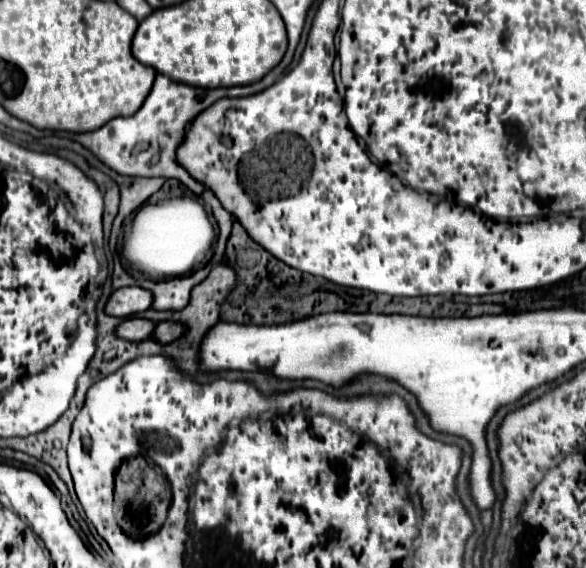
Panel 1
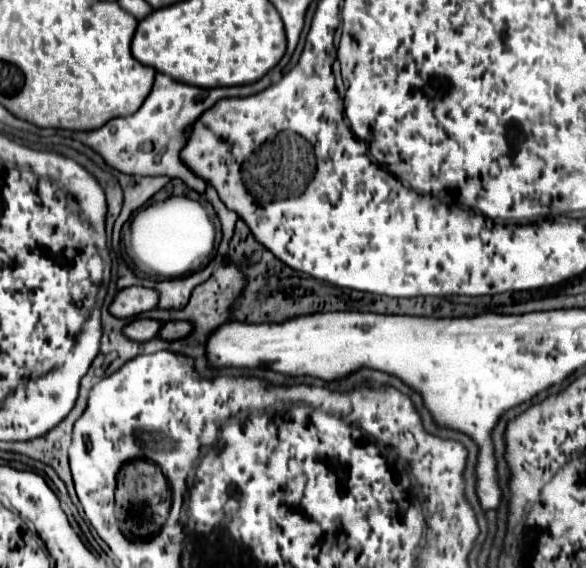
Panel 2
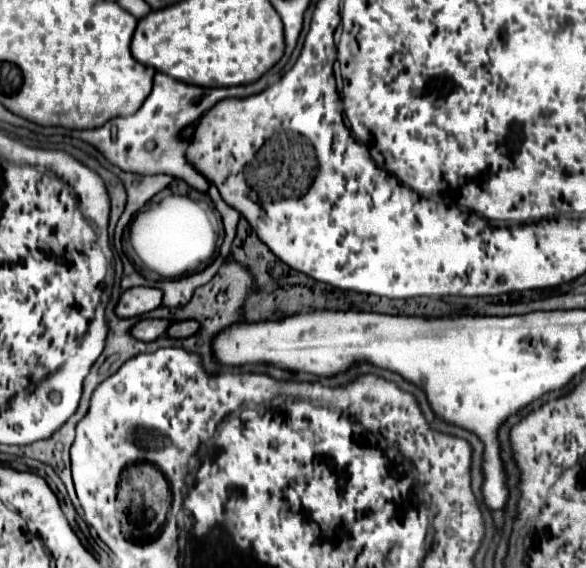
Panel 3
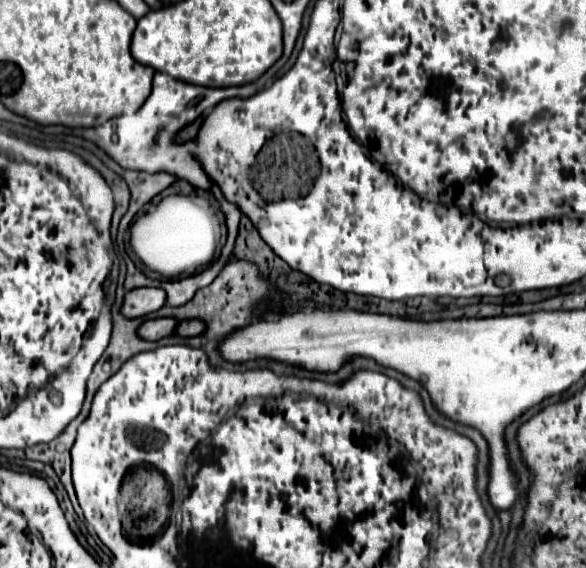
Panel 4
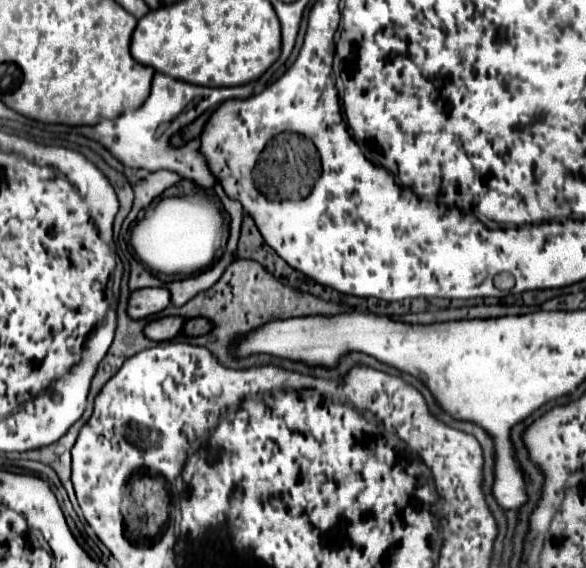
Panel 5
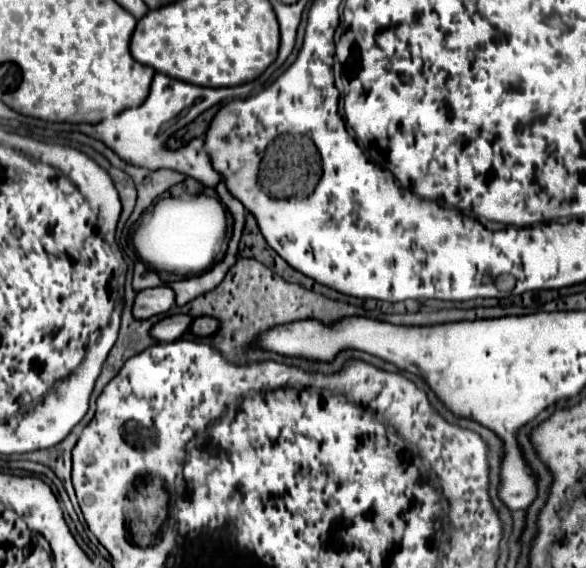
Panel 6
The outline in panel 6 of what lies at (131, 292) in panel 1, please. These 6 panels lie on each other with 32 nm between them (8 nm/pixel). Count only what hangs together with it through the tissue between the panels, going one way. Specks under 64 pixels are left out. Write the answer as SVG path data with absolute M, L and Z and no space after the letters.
M168 286L146 288L146 290L136 292L134 304L132 304L132 314L134 314L134 318L144 320L144 318L170 310L172 304L174 304L174 294Z

